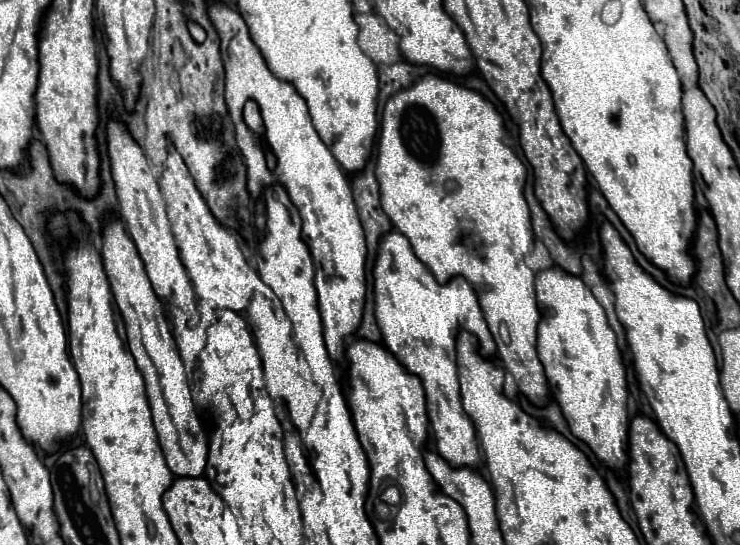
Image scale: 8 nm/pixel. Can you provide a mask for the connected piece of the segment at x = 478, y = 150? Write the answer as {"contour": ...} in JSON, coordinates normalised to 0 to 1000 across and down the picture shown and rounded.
{"contour":[[[576,136],[573,143],[568,143],[559,158],[549,161],[549,165],[541,165],[535,169],[524,187],[522,187],[522,198],[519,198],[519,213],[516,213],[516,242],[514,242],[514,257],[511,257],[511,297],[508,297],[508,330],[514,338],[514,371],[516,371],[516,385],[522,389],[522,396],[527,400],[530,415],[546,429],[554,448],[557,448],[557,459],[559,466],[565,470],[565,477],[570,484],[576,484],[586,510],[595,517],[595,521],[603,521],[605,514],[611,514],[614,506],[627,506],[646,536],[649,528],[657,528],[662,525],[662,536],[649,536],[649,561],[651,561],[651,572],[654,572],[654,583],[659,591],[659,602],[670,624],[670,635],[673,635],[673,657],[681,668],[681,675],[695,690],[697,705],[700,705],[700,716],[716,734],[716,741],[732,749],[741,741],[743,734],[743,712],[741,712],[741,701],[738,701],[738,690],[735,690],[735,675],[727,661],[727,646],[724,646],[724,606],[727,606],[727,591],[730,591],[730,572],[724,565],[724,532],[722,532],[722,514],[724,514],[724,503],[711,488],[708,481],[708,470],[719,462],[722,455],[722,429],[719,429],[719,411],[716,411],[716,385],[714,385],[714,374],[708,367],[708,334],[711,334],[711,305],[697,290],[697,283],[692,279],[692,272],[686,272],[678,253],[681,253],[684,239],[681,239],[681,224],[678,224],[678,213],[668,202],[668,194],[654,183],[646,169],[641,165],[632,165],[632,161],[624,161],[608,147],[597,147],[597,139],[592,136]]]}

